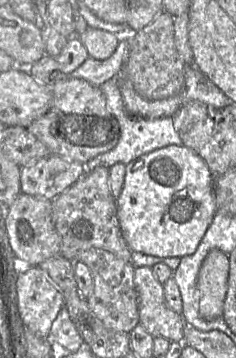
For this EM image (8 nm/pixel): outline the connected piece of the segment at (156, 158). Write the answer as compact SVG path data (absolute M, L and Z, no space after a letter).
M169 145L144 154L125 165L123 188L116 199L117 218L131 251L156 257L183 257L193 254L216 212L213 193L215 175L204 159L184 145Z

